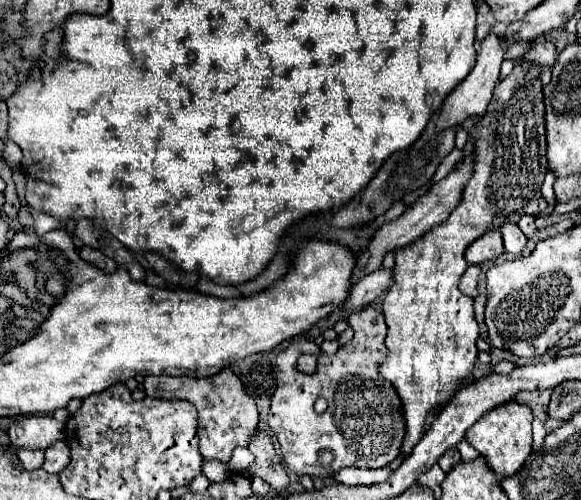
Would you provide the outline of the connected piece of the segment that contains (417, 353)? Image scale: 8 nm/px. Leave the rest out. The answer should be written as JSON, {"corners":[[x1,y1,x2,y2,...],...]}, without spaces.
{"corners":[[538,37,524,55,524,61,532,61,532,65,516,65,514,71,496,85,482,123,470,129,476,165,460,205,444,223,396,251,394,283,384,297,388,335,380,375,394,385,402,399,406,423,406,437,400,449,402,457,408,457,424,435,428,415,450,401,458,389,466,387,466,379,474,373,478,325,474,321,472,299,458,289,458,279,468,267,464,261,466,247,488,233,488,229,500,229,502,223,510,221,518,223,522,215,538,215,540,187,548,173,544,95,538,73,540,65,554,65,556,47,544,37]]}

